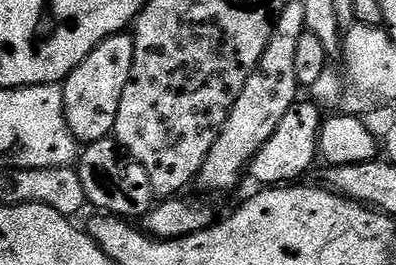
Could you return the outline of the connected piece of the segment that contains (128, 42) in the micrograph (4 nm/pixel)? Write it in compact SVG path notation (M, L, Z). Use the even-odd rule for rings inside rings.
M130 34L110 35L63 80L65 117L80 144L96 143L114 132L117 109L121 109L121 93L125 93L125 85L129 85L129 77L133 73L134 48L135 41Z

